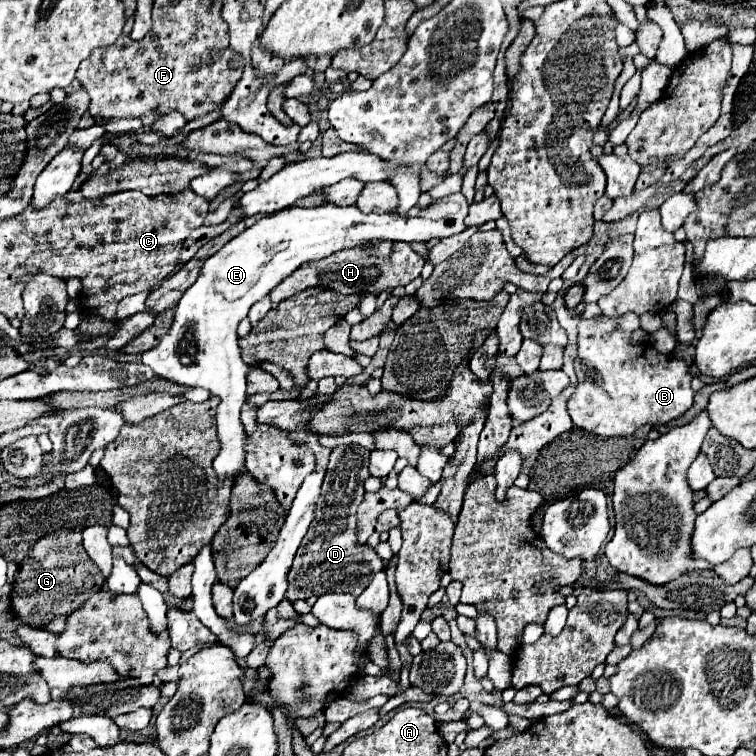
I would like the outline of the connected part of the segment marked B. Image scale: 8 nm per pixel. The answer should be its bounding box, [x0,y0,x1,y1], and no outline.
[568,316,694,438]

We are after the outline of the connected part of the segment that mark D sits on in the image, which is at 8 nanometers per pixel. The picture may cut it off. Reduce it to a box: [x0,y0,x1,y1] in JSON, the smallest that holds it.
[286,444,384,602]

